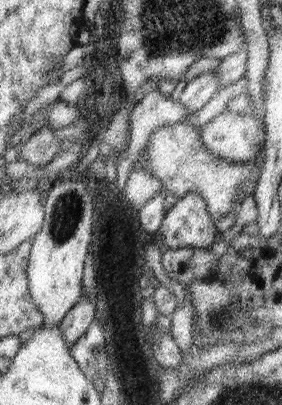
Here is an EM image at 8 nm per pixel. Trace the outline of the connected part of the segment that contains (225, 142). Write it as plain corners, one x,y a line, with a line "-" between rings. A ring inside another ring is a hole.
225,112
201,127
204,144
219,159
253,162
266,145
263,122
253,114

